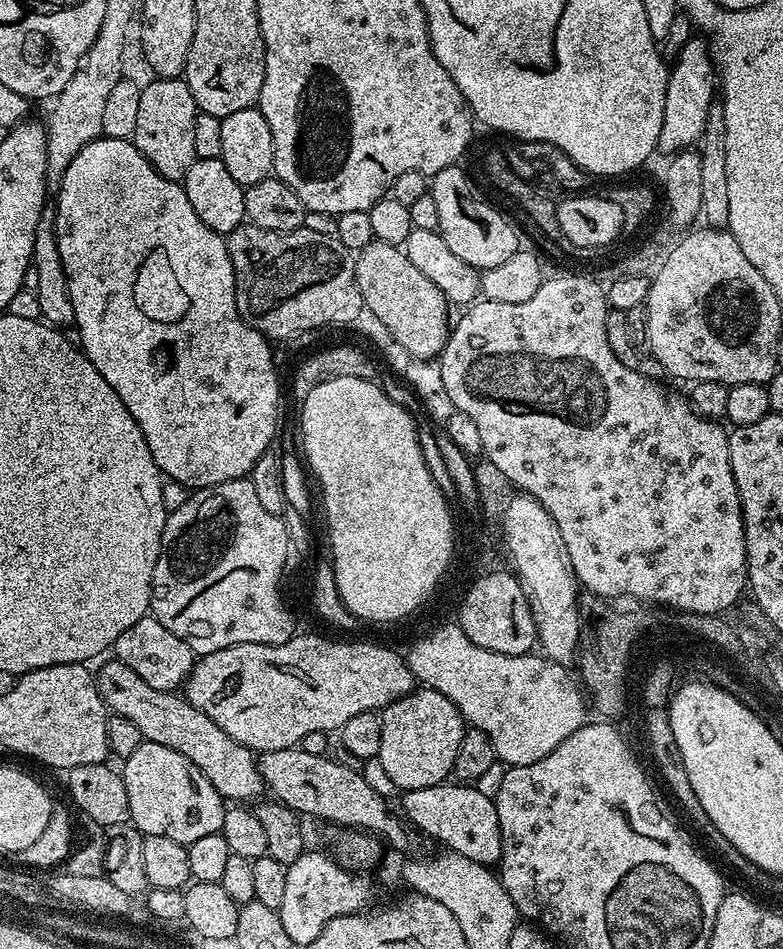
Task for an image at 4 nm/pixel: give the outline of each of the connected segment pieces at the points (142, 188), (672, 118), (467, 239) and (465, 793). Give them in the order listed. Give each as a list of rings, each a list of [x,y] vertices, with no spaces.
[[[104,136],[99,140],[90,142],[86,146],[82,146],[82,150],[78,150],[78,155],[74,157],[74,162],[70,162],[70,166],[66,166],[66,174],[62,178],[58,191],[55,193],[56,205],[54,211],[56,214],[56,241],[58,242],[58,254],[62,258],[62,266],[66,270],[66,278],[70,286],[70,302],[74,302],[74,325],[75,331],[80,331],[79,347],[82,349],[88,361],[98,370],[98,374],[102,374],[102,378],[106,378],[106,382],[110,382],[110,386],[114,386],[114,390],[118,394],[118,398],[122,398],[122,402],[126,402],[126,410],[130,410],[130,414],[134,414],[134,422],[138,422],[138,426],[142,430],[142,434],[146,438],[146,446],[150,446],[150,454],[154,454],[154,462],[160,468],[161,473],[169,481],[177,480],[180,484],[185,484],[188,490],[198,488],[209,488],[215,484],[222,482],[230,482],[231,480],[243,480],[249,475],[254,466],[254,462],[258,462],[258,458],[262,458],[262,454],[267,448],[273,447],[276,436],[276,427],[282,424],[282,408],[280,412],[280,380],[276,377],[278,365],[273,359],[273,345],[267,336],[264,336],[257,328],[251,328],[248,323],[238,314],[238,306],[236,305],[236,279],[234,278],[234,270],[232,269],[232,259],[228,253],[228,246],[225,237],[219,232],[210,230],[202,222],[202,218],[198,218],[198,214],[194,214],[194,206],[190,206],[190,198],[186,198],[183,183],[168,180],[162,174],[158,174],[158,170],[154,170],[154,166],[150,166],[150,162],[142,153],[136,149],[136,145],[131,139],[119,140],[118,138],[110,138]]]
[[[693,38],[682,46],[680,53],[671,61],[666,86],[666,111],[662,113],[662,134],[658,134],[658,148],[662,153],[675,154],[699,145],[706,127],[707,112],[711,102],[718,96],[718,68],[714,63],[714,52],[707,39]]]
[[[460,166],[438,170],[431,177],[430,191],[438,205],[438,231],[446,246],[450,246],[450,254],[458,254],[462,262],[481,270],[493,268],[521,251],[520,236],[515,226],[494,205],[464,193],[471,188],[472,180]]]
[[[445,782],[435,784],[422,790],[410,790],[401,795],[400,804],[404,807],[403,819],[413,829],[425,832],[436,840],[441,840],[443,847],[449,852],[462,854],[462,858],[470,858],[470,862],[478,862],[489,866],[499,865],[502,854],[502,830],[498,826],[498,810],[495,799],[484,792],[479,792],[476,786],[469,786],[464,782]]]

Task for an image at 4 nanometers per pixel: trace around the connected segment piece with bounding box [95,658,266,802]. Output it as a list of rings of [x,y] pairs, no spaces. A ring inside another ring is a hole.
[[[109,660],[109,664],[102,665],[100,672],[95,673],[95,678],[100,697],[104,699],[104,705],[111,715],[134,722],[145,740],[170,750],[178,750],[182,758],[190,758],[190,762],[194,762],[194,766],[206,774],[206,782],[210,782],[210,786],[214,786],[214,790],[218,790],[225,801],[252,802],[260,791],[265,791],[266,785],[259,774],[257,757],[251,748],[234,742],[234,738],[230,738],[222,726],[217,726],[183,695],[154,690],[154,686],[138,678],[138,674],[134,674],[134,670],[130,670],[130,666],[121,660]]]

